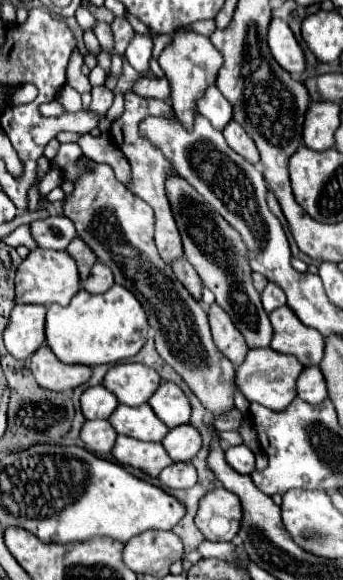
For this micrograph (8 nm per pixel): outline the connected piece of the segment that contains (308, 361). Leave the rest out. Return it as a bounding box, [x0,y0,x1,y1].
[269,304,325,368]

